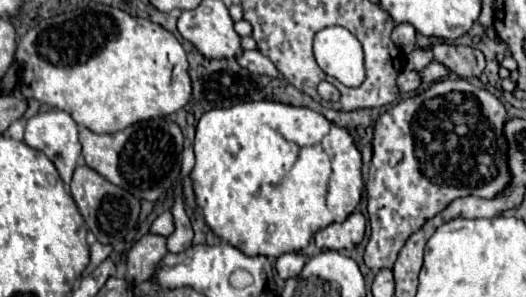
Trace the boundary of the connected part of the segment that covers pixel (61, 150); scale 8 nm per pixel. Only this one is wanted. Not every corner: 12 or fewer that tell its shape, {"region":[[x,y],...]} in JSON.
{"region":[[50,110],[26,122],[24,142],[70,184],[81,159],[78,124]]}

